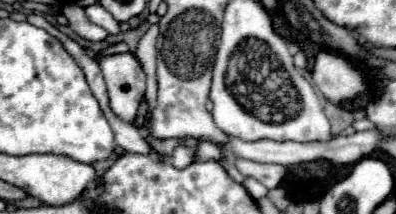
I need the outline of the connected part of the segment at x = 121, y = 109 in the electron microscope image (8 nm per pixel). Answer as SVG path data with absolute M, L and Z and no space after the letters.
M115 54L99 60L105 76L109 108L123 122L133 122L145 94L145 74L139 60L131 54Z

